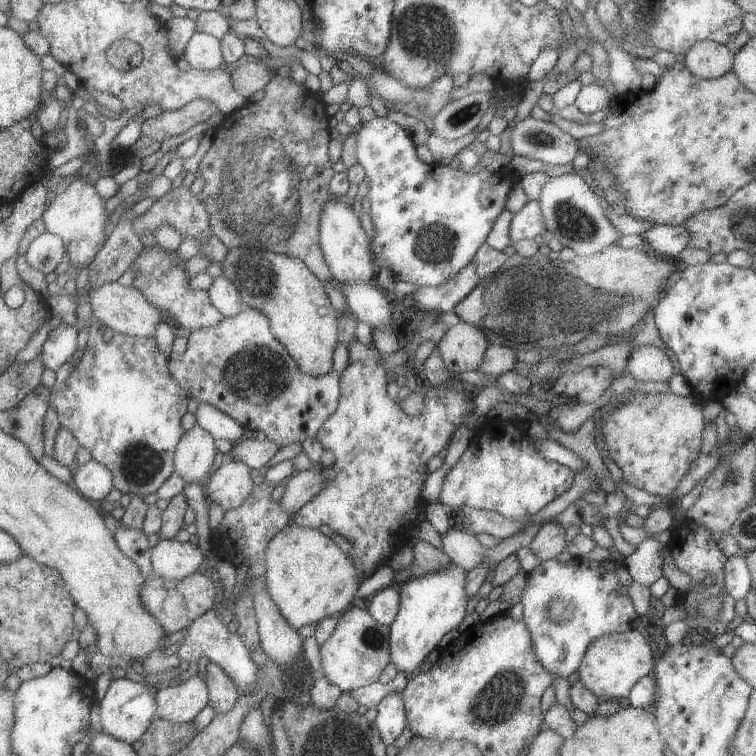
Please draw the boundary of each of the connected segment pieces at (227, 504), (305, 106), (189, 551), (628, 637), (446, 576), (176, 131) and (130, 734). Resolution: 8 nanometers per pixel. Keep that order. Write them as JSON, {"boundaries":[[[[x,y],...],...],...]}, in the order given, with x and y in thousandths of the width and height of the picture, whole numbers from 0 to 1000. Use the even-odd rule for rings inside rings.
{"boundaries":[[[[298,608],[278,631],[272,661],[286,664],[296,675],[312,673],[336,644],[332,619],[324,611]]],[[[368,98],[362,101],[352,112],[347,132],[341,132],[333,138],[328,136],[315,143],[315,146],[307,147],[304,153],[296,153],[291,164],[283,169],[280,192],[263,217],[265,233],[271,242],[269,251],[261,257],[262,265],[270,267],[272,271],[282,310],[286,310],[288,312],[287,315],[302,329],[315,325],[328,325],[335,331],[357,331],[357,333],[365,336],[397,341],[413,358],[413,362],[421,366],[421,370],[426,376],[434,376],[437,370],[442,370],[442,365],[434,352],[434,347],[431,347],[431,341],[429,341],[423,323],[423,283],[429,278],[429,270],[439,261],[437,255],[437,238],[439,238],[439,233],[443,230],[442,225],[439,225],[440,214],[434,206],[434,190],[438,187],[438,168],[434,165],[437,155],[431,149],[433,139],[423,126],[407,119],[399,111],[394,111],[386,102],[376,103],[376,101]]],[[[217,713],[200,725],[201,754],[209,763],[221,766],[241,766],[249,761],[257,759],[265,751],[265,746],[270,743],[269,729],[254,716],[235,717],[233,713]]],[[[839,828],[831,836],[812,836],[812,839],[799,839],[788,844],[780,854],[772,873],[767,876],[765,886],[767,905],[772,905],[783,918],[794,926],[812,925],[827,930],[836,907],[847,897],[862,892],[868,881],[868,872],[856,849],[856,843]]],[[[597,745],[587,754],[577,754],[534,770],[528,784],[529,804],[524,820],[515,828],[517,876],[528,889],[546,893],[561,870],[579,857],[585,841],[606,831],[614,820],[622,794],[616,782],[616,759],[619,755],[614,751]]],[[[261,130],[251,134],[246,140],[235,143],[235,146],[220,146],[206,155],[193,157],[188,163],[187,177],[196,180],[196,183],[209,185],[209,188],[214,188],[218,183],[235,180],[254,169],[254,167],[259,167],[259,164],[265,164],[265,161],[274,160],[280,151],[284,151],[288,147],[288,140],[286,140],[283,135],[275,131]]],[[[171,892],[167,897],[155,898],[146,903],[142,917],[134,927],[132,952],[135,964],[151,976],[168,981],[171,985],[183,979],[201,958],[205,942],[209,937],[205,913],[202,907],[190,905],[187,896]]]]}

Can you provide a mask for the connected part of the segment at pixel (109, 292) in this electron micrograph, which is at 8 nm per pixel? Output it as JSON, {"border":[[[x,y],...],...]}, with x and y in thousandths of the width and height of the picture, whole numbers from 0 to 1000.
{"border":[[[148,372],[127,378],[127,384],[122,384],[118,389],[123,419],[132,427],[148,434],[152,440],[164,442],[167,444],[180,444],[183,447],[198,447],[206,442],[206,431],[217,414],[190,394],[190,389],[185,389],[185,384],[180,384],[179,378],[167,380],[156,372]]]}

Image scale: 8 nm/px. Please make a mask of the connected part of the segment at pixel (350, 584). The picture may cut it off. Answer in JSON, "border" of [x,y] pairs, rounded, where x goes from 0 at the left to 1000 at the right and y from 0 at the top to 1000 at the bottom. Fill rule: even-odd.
{"border":[[[384,690],[354,717],[352,730],[351,769],[354,786],[386,831],[394,833],[411,823],[423,823],[426,817],[447,816],[472,796],[471,784],[480,767],[471,759],[468,741],[423,700],[399,697]]]}

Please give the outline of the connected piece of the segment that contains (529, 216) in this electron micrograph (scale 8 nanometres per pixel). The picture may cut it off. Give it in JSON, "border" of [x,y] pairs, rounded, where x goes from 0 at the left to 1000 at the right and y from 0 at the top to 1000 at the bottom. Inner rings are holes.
{"border":[[[698,265],[690,276],[679,283],[675,294],[675,315],[677,320],[706,316],[722,304],[720,286],[712,265]]]}

